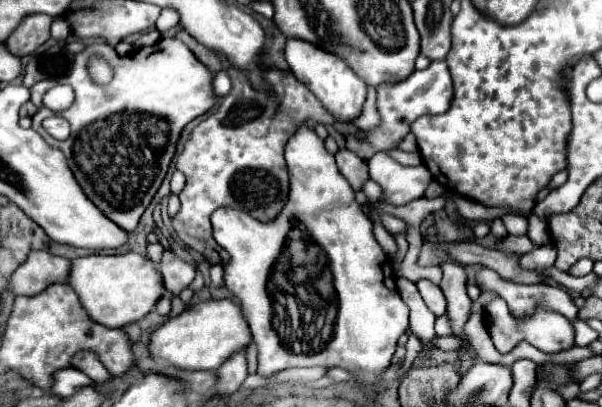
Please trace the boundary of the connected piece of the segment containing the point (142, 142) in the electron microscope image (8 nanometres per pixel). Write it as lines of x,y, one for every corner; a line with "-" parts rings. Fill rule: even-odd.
164,38
158,40
154,46
140,48
136,50
132,56
118,56
114,52
114,48
108,42
94,42
88,44
82,52
78,52
74,56
74,66
72,72
62,78
62,84
70,84
74,88
74,104
64,110
64,112
52,112
50,108
46,108
42,104
42,96
46,94
46,90
50,90
52,86
56,86
56,82
36,82
30,88
30,102
38,108
36,114
32,116
32,128
54,148
60,148
68,160
70,170
74,172
74,178
78,180
78,184
82,186
82,190
86,192
86,196
118,226
122,226
128,232
134,232
142,212
146,210
146,206
150,204
152,196
156,194
156,190
160,188
168,164
174,156
176,150
176,142
178,136
182,132
182,128
198,118
200,114
204,114
206,110
210,110
214,106
214,92
212,92
212,74
206,66
202,66
194,54
178,40
178,38
-
92,54
102,54
114,68
114,80
108,86
98,86
90,80
88,70
86,70
86,62
-
48,116
64,116
70,126
72,126
72,134
68,140
60,142
54,140
50,134
44,132
42,128
42,120

